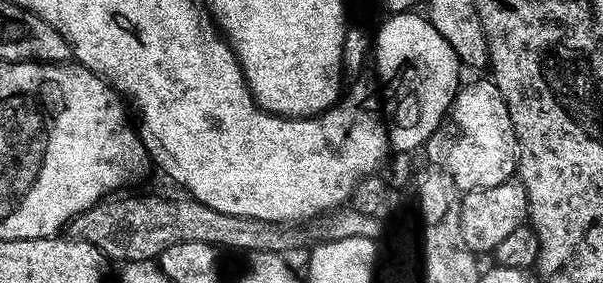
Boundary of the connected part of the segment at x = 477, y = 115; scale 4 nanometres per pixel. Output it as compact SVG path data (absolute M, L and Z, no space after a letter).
M488 78L477 79L474 83L466 82L453 98L451 123L457 126L457 140L447 147L447 166L451 177L455 177L455 185L461 192L475 189L491 189L491 185L503 185L514 178L517 169L517 138L511 125L511 113L507 113L507 101L503 101L503 93Z

